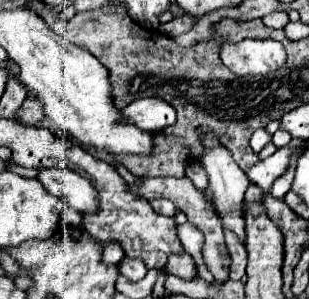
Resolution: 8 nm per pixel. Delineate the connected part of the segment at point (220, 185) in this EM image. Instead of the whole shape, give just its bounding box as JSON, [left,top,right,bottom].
[198,136,248,244]

